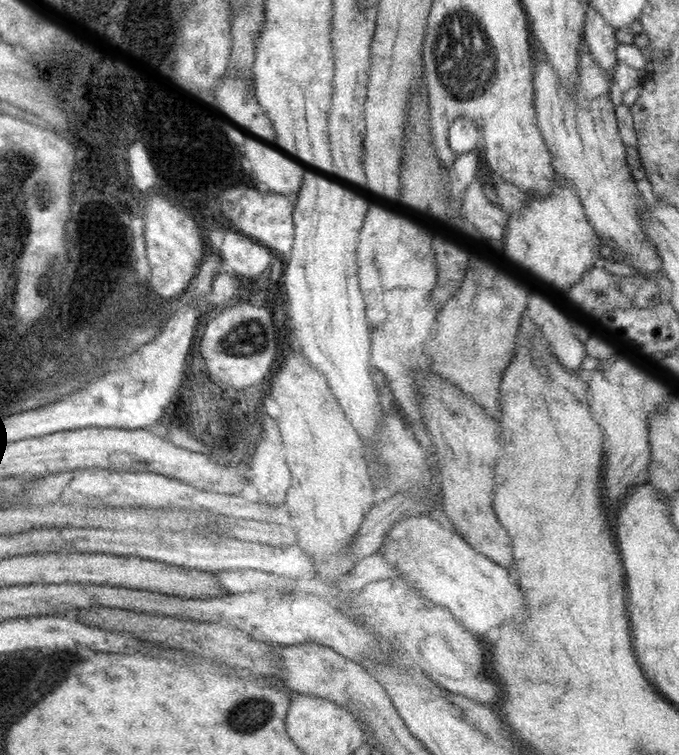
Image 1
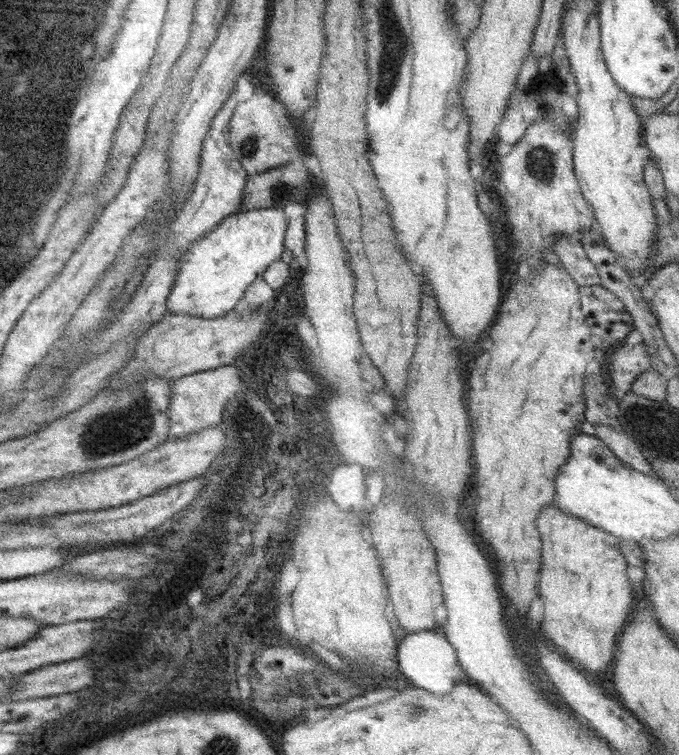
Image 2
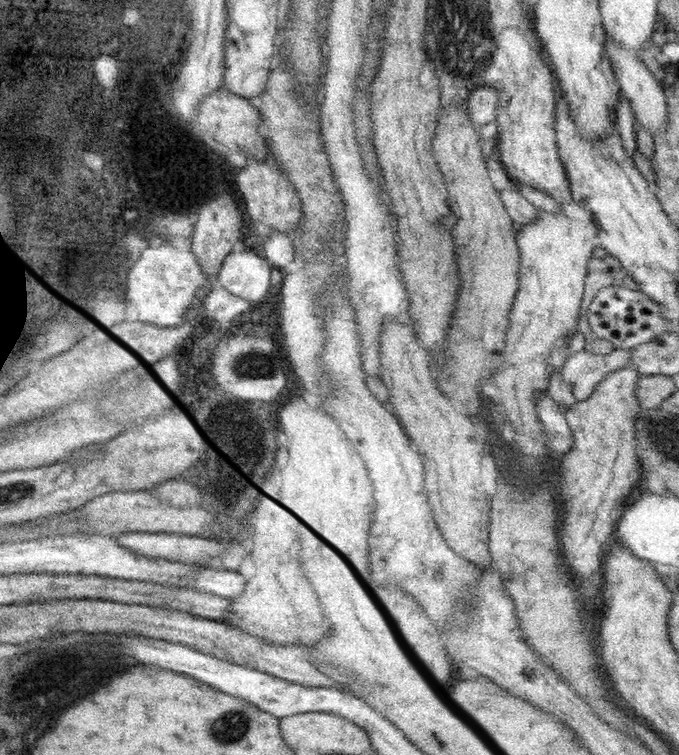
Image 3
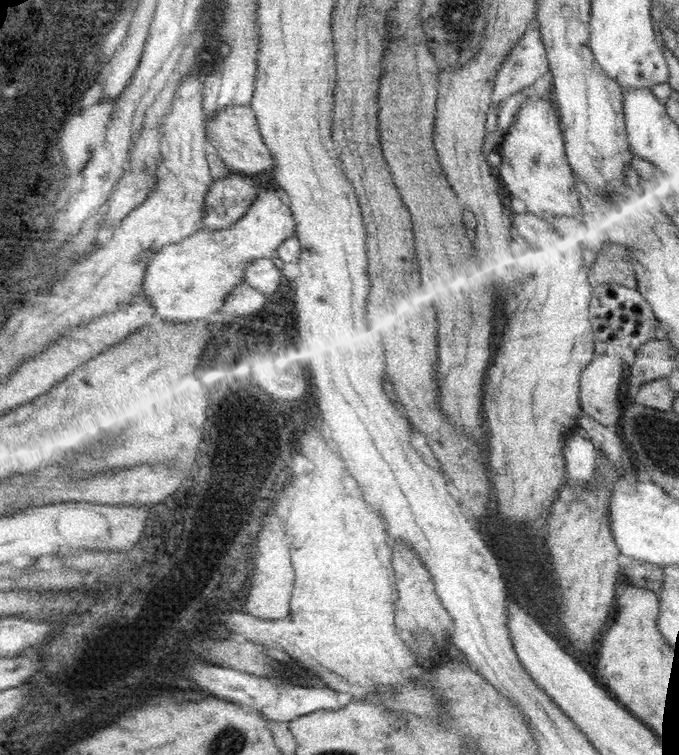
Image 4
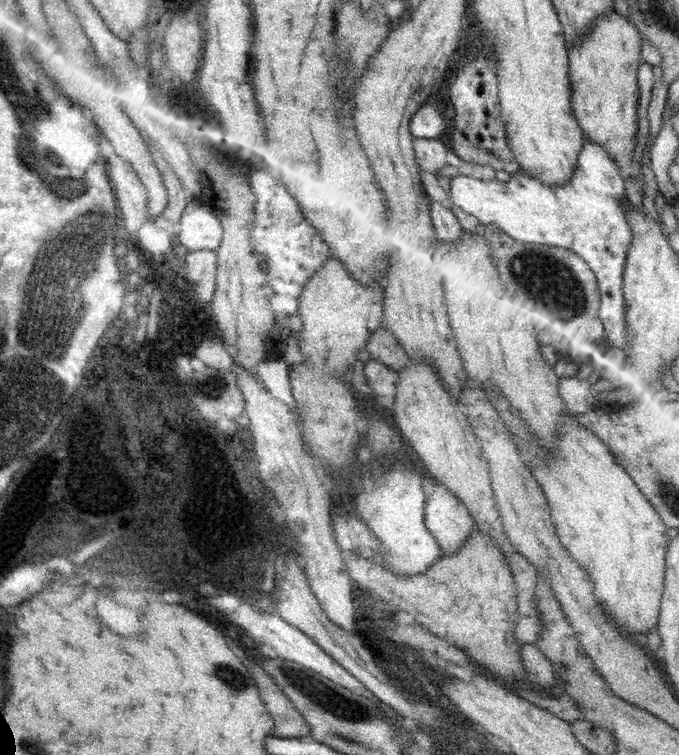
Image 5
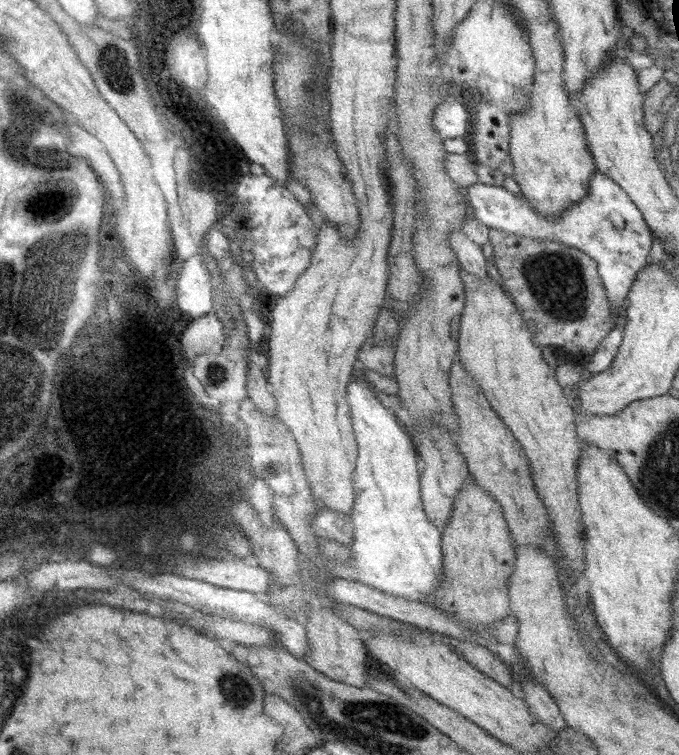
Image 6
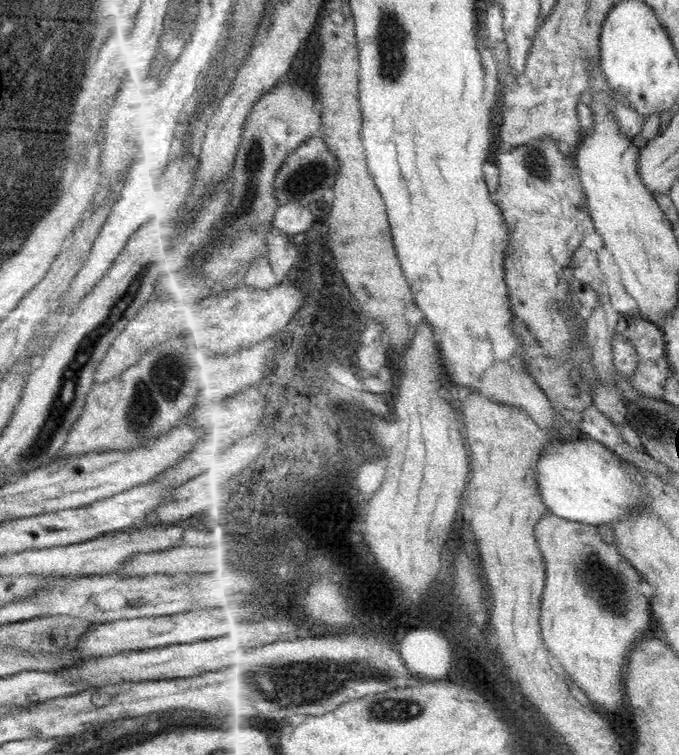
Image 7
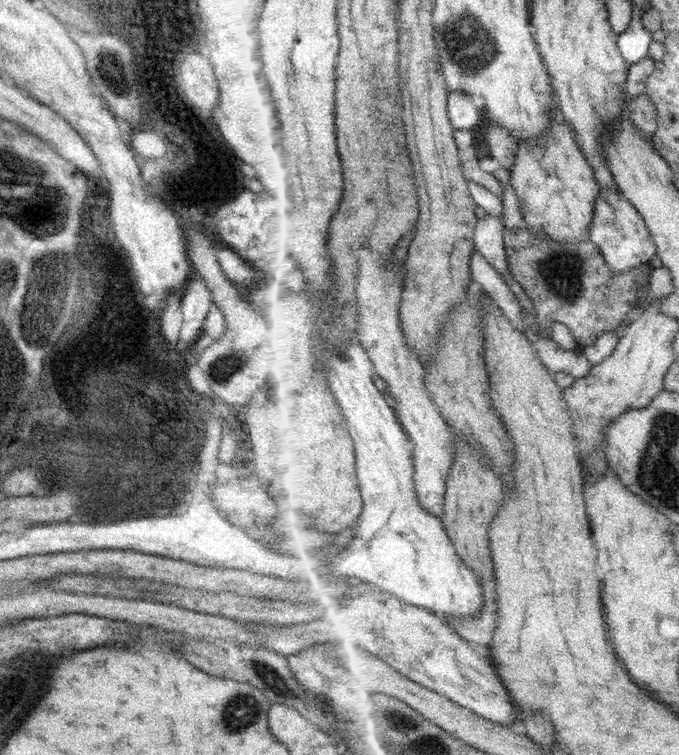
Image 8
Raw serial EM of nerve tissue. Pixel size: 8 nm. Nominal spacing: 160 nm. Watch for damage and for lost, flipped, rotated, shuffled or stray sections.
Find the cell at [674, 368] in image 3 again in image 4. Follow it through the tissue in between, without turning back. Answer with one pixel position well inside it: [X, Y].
[655, 360]

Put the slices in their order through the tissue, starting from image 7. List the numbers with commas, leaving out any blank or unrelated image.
7, 2, 4, 3, 1, 8, 6, 5

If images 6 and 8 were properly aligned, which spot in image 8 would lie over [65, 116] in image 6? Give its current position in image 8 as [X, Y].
[66, 121]

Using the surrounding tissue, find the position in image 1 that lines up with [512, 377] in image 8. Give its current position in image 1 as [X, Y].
[534, 356]

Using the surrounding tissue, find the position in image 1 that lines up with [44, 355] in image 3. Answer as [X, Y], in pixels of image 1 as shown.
[45, 342]

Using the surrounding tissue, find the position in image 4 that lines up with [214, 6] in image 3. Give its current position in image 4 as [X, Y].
[207, 13]

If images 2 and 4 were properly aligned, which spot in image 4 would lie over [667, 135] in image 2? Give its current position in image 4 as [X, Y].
[660, 143]

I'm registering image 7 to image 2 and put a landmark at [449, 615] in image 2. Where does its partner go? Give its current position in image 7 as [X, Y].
[448, 610]

